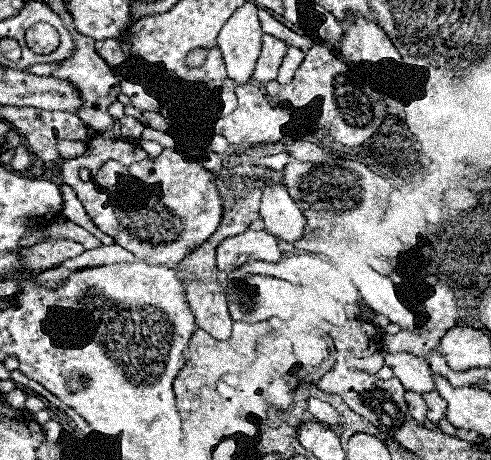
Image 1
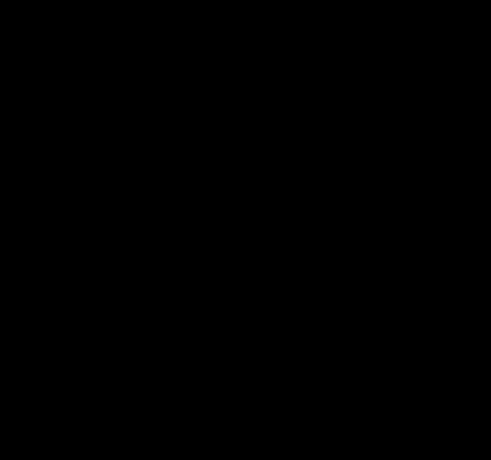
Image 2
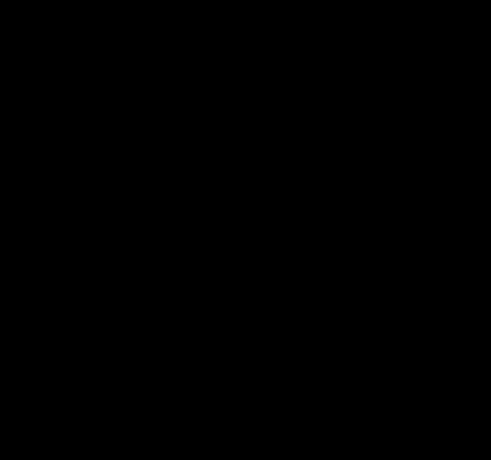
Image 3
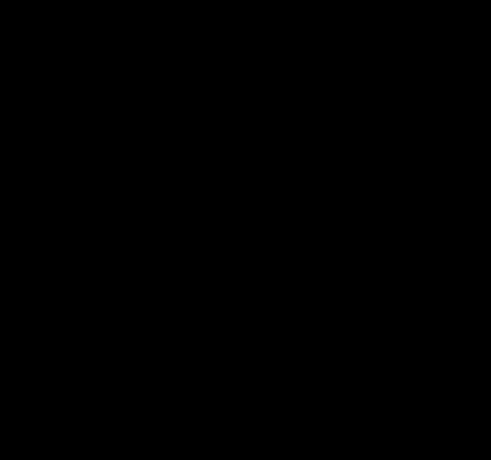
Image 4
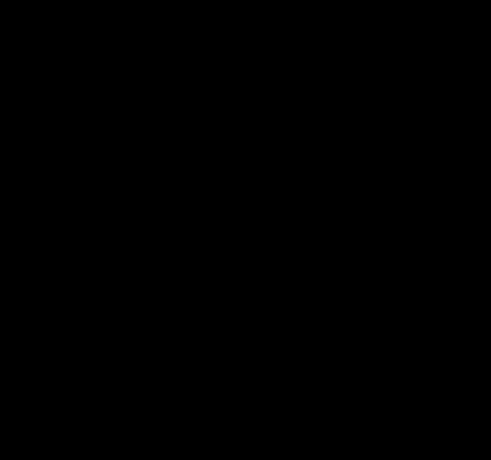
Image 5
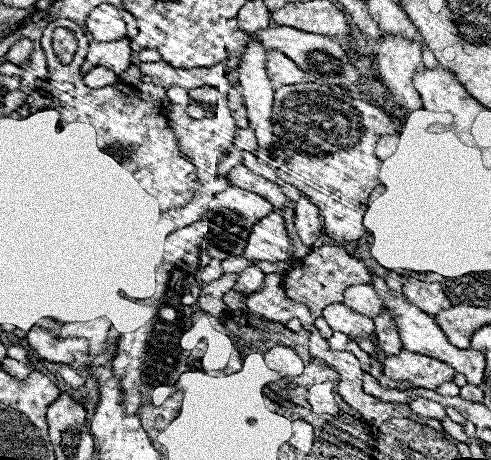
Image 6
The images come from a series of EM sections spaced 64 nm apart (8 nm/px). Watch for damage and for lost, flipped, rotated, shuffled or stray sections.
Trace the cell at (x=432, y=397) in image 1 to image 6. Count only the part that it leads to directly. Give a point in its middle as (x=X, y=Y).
(x=389, y=342)

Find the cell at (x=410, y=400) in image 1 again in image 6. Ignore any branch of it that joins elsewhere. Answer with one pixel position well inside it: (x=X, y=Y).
(x=341, y=319)

